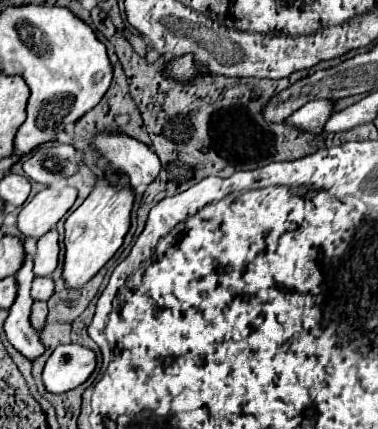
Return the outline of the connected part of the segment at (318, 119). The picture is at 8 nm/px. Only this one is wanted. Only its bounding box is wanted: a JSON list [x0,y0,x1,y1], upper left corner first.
[287,100,335,134]

